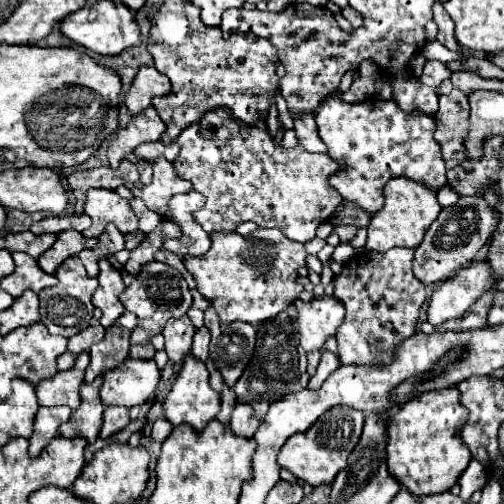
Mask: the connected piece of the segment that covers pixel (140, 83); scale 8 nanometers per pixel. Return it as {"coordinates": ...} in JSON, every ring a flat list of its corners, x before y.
{"coordinates":[[142,66,132,82,132,88,126,94,126,108,132,114,140,114,144,108,152,106,152,98,168,96,168,92,172,92,170,80,156,68]]}

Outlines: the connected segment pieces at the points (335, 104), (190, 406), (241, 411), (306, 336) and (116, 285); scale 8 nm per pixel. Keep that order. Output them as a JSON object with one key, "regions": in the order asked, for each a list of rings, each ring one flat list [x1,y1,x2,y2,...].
{"regions":[[[332,98,318,106,316,124,322,142,328,146,328,156,342,166,328,178,328,184,338,190,344,200,372,214,384,206,382,188,390,178,404,176,434,192,446,184,446,166,440,146,434,140,434,118,420,110,408,114,394,100,380,98,368,98,354,104]],[[188,354,184,358,184,366,180,370,180,374,176,376,172,390,168,392,164,404,164,416,172,426,180,426,180,424,188,424,192,426,196,432,202,432,204,426,216,418,216,414,220,412,220,396,210,388,208,384,208,370,206,364,196,360,192,354]],[[236,404,234,412,232,412,232,422,230,422,230,428,236,436,252,438,258,424,260,422,256,420,256,416,252,414,252,408,248,404]],[[334,296,312,298,310,302,296,300,298,338,306,352,324,350,328,338,336,336,336,328,344,322,344,306]],[[102,258,98,266,100,266,100,274,98,274,100,284,92,294,92,304,102,310,100,324,104,328,110,328,118,320,118,316,124,314,124,306,120,304,118,296,124,292,126,286,122,282,120,272,106,258]]]}

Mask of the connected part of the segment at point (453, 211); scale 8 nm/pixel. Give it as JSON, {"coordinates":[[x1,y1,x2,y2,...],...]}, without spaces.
{"coordinates":[[478,194,466,196,466,198,462,196,456,206,442,208,440,216,428,228,422,244,414,252,414,260,412,260,414,276,424,286,436,286,436,284,444,282,454,272,458,272,460,268,474,262,478,250,488,242,496,224,498,224,496,212,484,200,480,200]]}

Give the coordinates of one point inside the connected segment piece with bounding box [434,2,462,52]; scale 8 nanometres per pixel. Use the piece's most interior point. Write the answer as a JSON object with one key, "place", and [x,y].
{"place":[445,36]}

